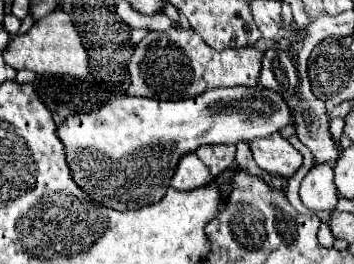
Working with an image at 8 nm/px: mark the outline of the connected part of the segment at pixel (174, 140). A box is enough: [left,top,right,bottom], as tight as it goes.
[57,86,293,210]

